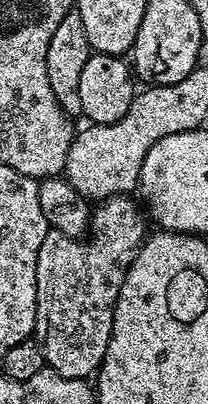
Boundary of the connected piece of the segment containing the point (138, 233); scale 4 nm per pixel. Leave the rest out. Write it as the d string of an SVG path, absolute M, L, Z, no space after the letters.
M114 195L110 199L99 200L95 204L94 210L90 215L90 230L86 237L71 239L66 237L60 231L48 230L46 237L42 241L42 245L38 249L38 261L36 262L36 288L38 289L38 301L36 302L36 330L34 338L36 344L42 349L42 357L45 364L51 370L57 371L62 377L70 377L71 379L87 380L89 377L95 376L99 371L101 363L104 361L106 353L106 345L110 341L110 333L114 325L114 305L118 301L118 293L122 289L122 281L126 277L126 273L130 269L130 265L134 261L136 251L146 238L146 230L144 231L144 221L146 222L145 212L142 210L141 204L135 198L128 195Z

